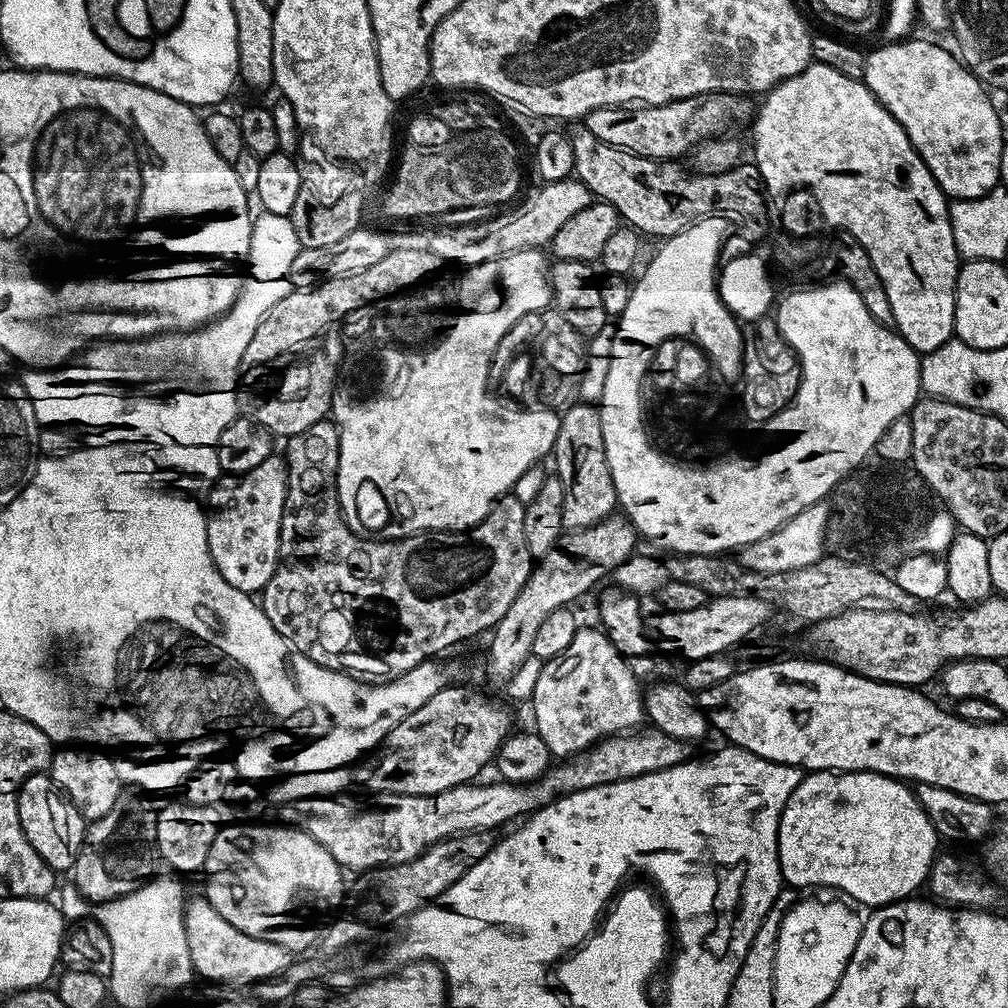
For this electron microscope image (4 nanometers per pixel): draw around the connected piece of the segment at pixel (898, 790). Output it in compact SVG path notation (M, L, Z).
M809 771L800 781L800 785L790 794L784 807L784 817L780 819L780 874L785 883L802 882L806 888L818 888L821 880L844 880L852 888L864 888L868 896L876 896L873 903L875 909L893 904L896 900L906 900L917 895L919 888L925 887L928 874L932 870L932 862L938 855L938 837L936 828L924 812L923 806L916 800L915 791L907 783L891 776L880 776L876 772L814 772Z

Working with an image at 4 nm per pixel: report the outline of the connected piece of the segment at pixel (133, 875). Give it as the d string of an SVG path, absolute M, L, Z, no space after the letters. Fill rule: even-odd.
M122 794L118 802L114 802L114 810L87 825L84 845L70 876L76 889L89 902L120 900L124 896L131 896L157 875L156 864L161 863L156 841L157 809L152 808L147 795L136 795L140 796Z

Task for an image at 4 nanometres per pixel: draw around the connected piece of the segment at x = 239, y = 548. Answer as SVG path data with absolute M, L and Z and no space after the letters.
M280 454L266 458L266 462L254 466L254 470L249 472L221 475L212 491L208 493L206 497L208 517L206 538L210 546L210 558L218 574L222 574L222 578L226 578L230 586L249 594L260 594L270 582L276 569L276 563L280 560L280 527L287 493L288 465L285 457Z

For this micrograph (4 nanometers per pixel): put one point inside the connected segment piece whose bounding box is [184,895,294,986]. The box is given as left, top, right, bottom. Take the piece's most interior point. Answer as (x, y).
(221, 954)

